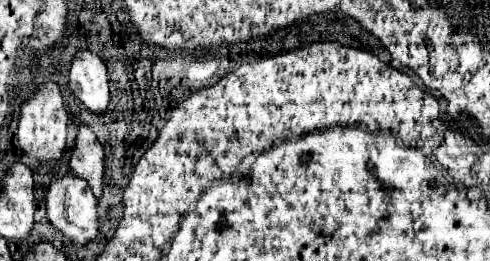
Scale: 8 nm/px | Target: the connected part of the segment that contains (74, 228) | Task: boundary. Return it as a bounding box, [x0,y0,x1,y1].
[47,174,97,244]

